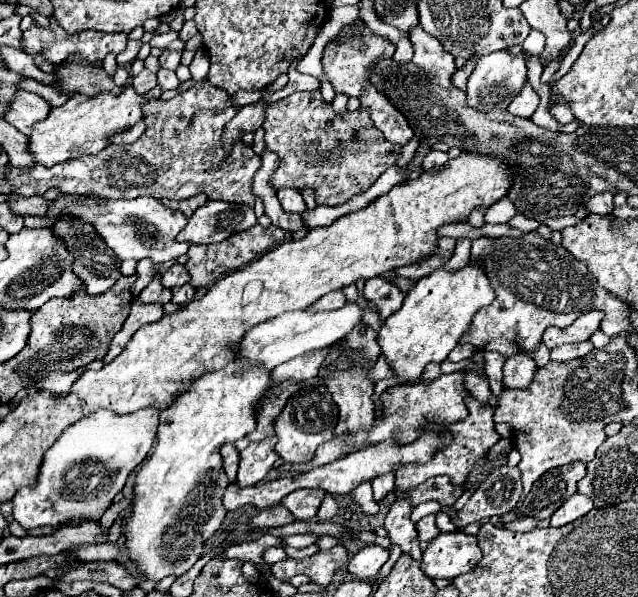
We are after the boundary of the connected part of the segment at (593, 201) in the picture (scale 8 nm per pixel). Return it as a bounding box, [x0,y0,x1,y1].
[587,193,613,215]

